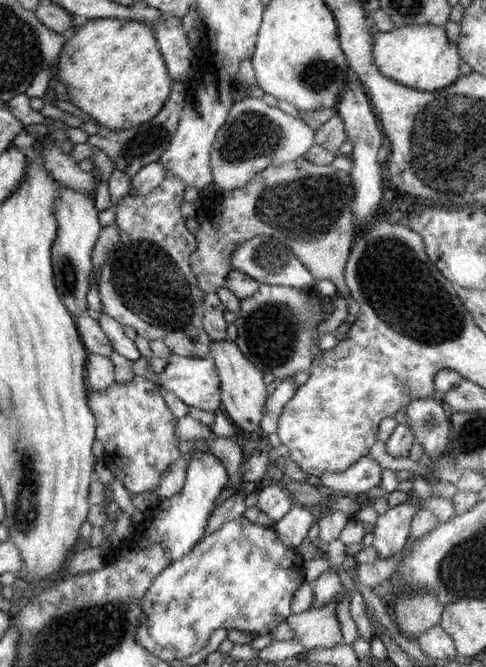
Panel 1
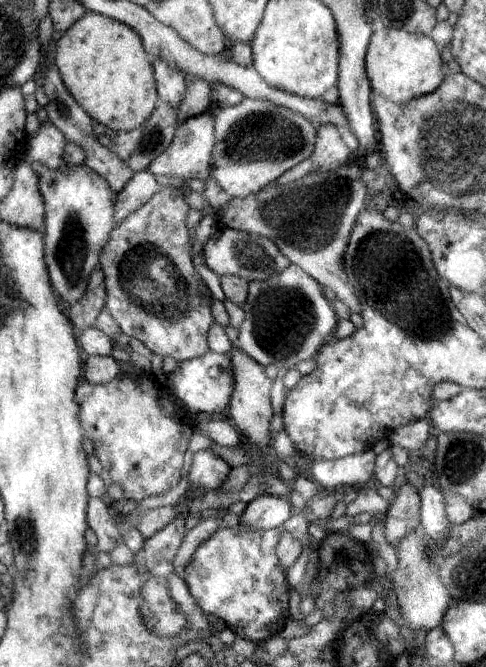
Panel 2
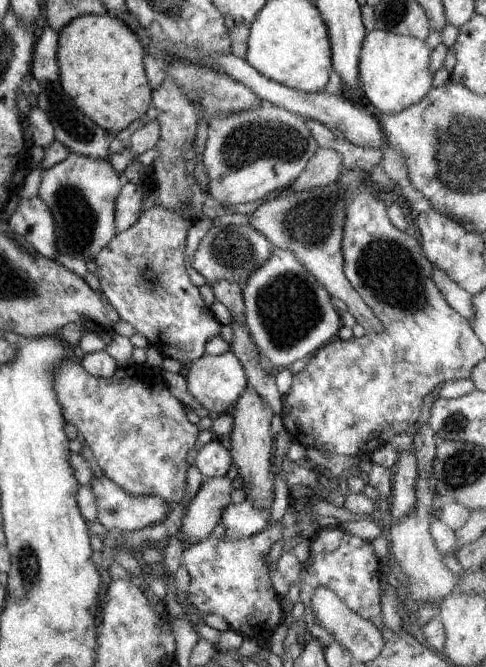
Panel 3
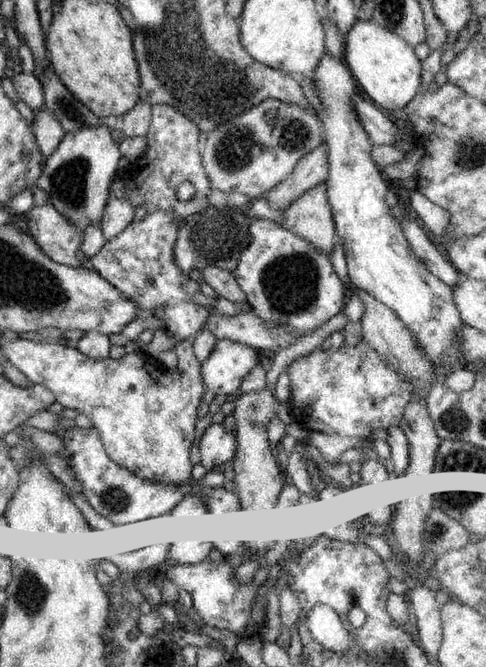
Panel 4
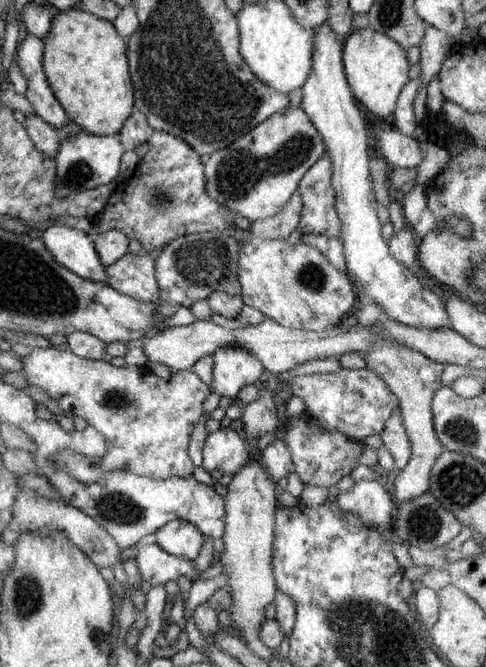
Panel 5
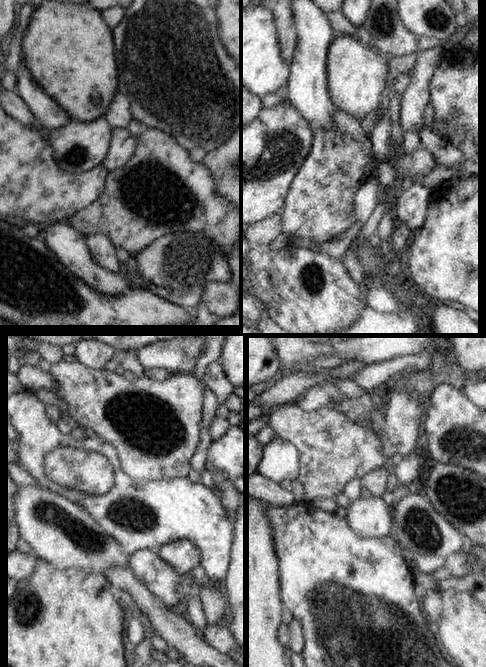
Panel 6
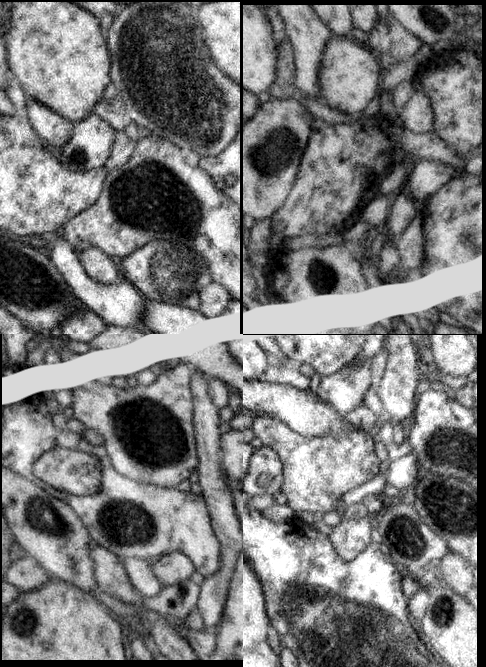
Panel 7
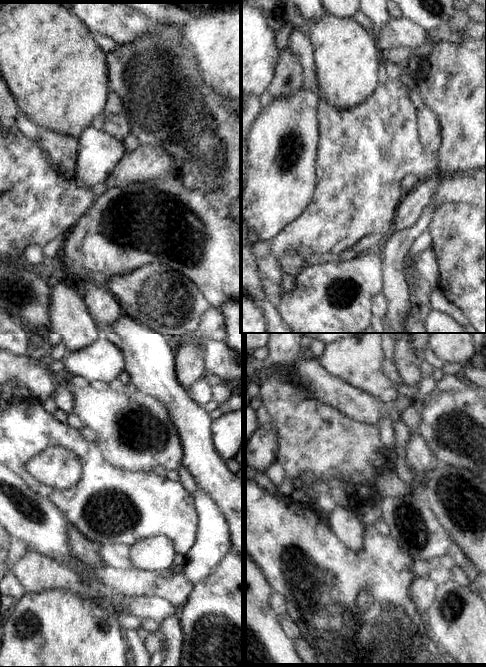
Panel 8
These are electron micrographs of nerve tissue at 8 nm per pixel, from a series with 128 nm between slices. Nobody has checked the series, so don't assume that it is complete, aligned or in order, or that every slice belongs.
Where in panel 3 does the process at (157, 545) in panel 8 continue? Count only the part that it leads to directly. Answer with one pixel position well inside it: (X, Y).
(205, 511)

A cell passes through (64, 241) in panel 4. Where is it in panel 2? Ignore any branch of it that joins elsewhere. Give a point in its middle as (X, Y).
(23, 207)

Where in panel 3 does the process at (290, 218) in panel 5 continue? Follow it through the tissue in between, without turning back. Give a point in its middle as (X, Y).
(327, 166)

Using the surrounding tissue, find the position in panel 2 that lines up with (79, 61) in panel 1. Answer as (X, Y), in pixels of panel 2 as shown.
(78, 58)

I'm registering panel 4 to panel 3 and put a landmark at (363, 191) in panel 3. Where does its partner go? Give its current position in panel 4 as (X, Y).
(363, 178)

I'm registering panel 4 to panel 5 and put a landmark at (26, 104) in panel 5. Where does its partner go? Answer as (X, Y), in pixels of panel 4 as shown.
(22, 82)

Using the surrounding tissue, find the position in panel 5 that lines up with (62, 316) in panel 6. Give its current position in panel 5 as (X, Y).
(63, 320)

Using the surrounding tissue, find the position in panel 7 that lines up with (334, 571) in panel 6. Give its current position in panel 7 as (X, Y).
(324, 584)

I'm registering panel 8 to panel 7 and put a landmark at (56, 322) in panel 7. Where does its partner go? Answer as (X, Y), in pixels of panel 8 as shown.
(58, 336)

